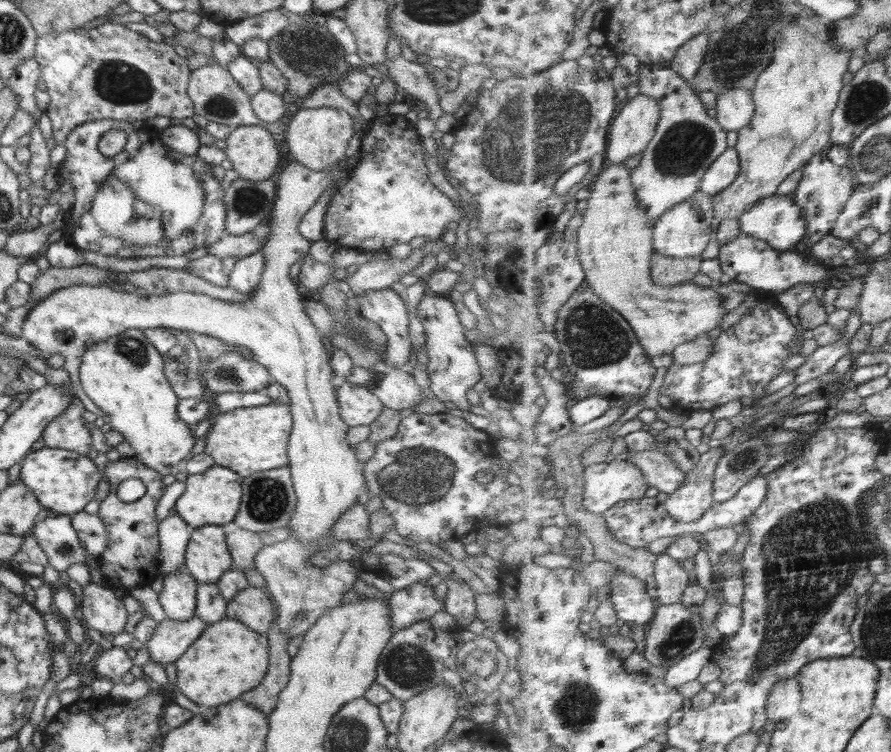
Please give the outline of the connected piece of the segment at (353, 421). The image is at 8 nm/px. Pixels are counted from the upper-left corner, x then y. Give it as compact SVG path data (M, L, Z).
M344 382L335 392L340 418L349 428L369 426L384 409L382 402L364 386Z

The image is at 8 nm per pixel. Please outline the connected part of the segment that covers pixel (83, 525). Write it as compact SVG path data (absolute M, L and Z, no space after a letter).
M85 511L74 513L70 520L78 539L86 546L85 549L98 558L106 550L110 541L102 520L98 515L90 515Z

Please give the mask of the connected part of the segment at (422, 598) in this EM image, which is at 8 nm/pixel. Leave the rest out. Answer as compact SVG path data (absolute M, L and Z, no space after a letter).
M419 581L395 590L386 604L390 609L391 631L394 632L415 622L429 620L443 608L444 602L425 581Z

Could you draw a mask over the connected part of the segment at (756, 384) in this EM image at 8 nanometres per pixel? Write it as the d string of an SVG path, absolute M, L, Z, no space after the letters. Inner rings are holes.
M760 298L761 303L756 305L751 313L747 313L740 322L730 329L723 331L716 340L714 354L706 361L686 366L673 363L665 376L662 394L665 398L671 397L674 405L685 411L714 411L728 402L756 402L766 395L770 384L784 373L784 362L787 358L800 354L803 349L804 336L799 337L796 324L790 320L772 301L766 302Z

